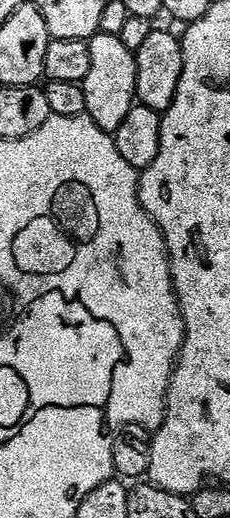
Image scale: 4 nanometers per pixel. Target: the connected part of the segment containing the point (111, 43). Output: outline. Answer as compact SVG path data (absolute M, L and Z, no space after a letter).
M95 34L87 39L90 48L90 72L86 72L86 80L82 83L86 96L86 113L94 120L94 124L110 135L115 135L118 128L122 128L122 120L130 116L132 107L137 105L136 96L136 56L133 50L122 44L118 34Z

